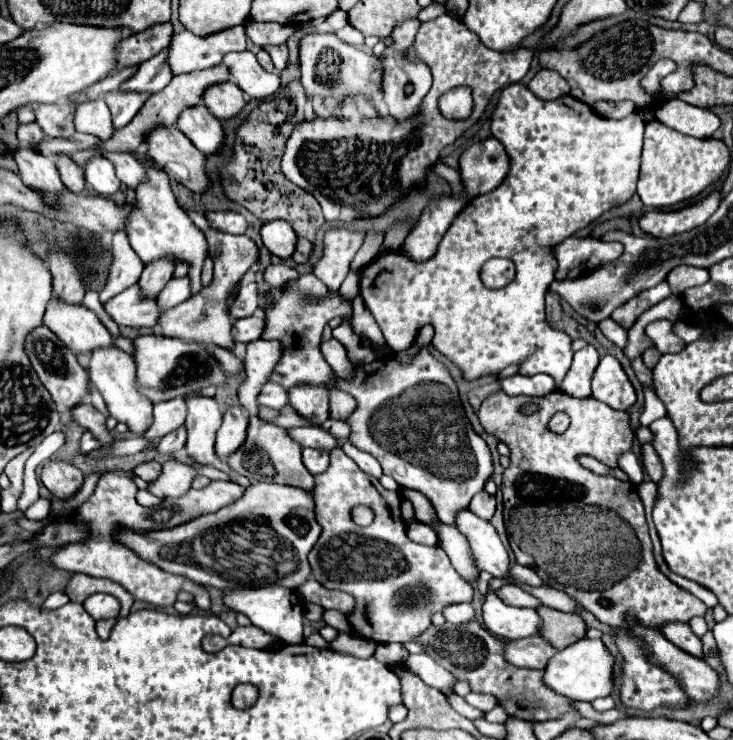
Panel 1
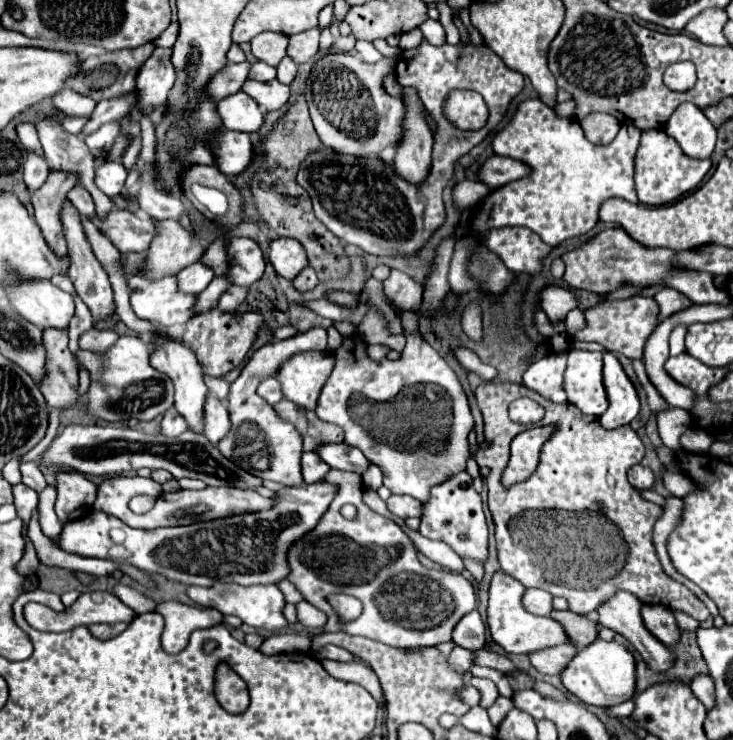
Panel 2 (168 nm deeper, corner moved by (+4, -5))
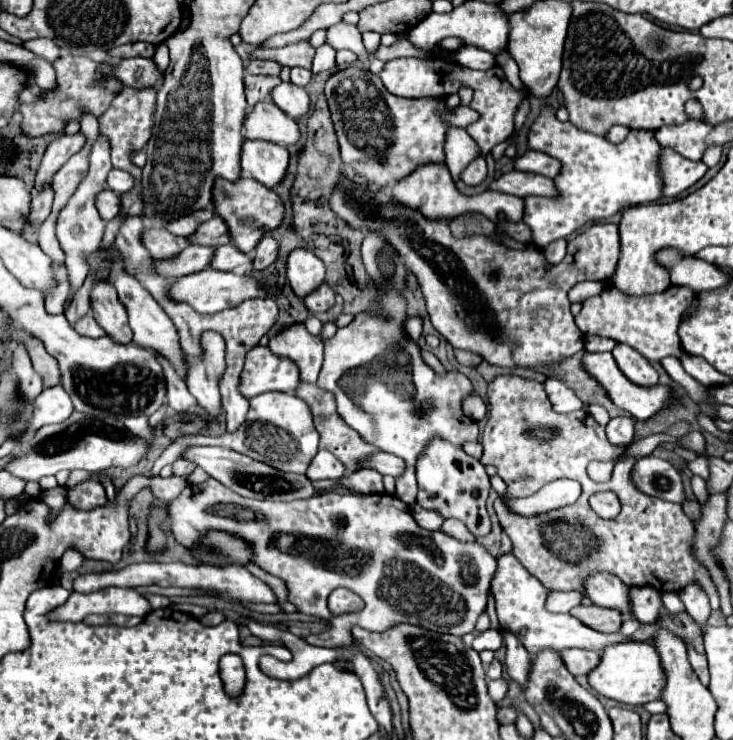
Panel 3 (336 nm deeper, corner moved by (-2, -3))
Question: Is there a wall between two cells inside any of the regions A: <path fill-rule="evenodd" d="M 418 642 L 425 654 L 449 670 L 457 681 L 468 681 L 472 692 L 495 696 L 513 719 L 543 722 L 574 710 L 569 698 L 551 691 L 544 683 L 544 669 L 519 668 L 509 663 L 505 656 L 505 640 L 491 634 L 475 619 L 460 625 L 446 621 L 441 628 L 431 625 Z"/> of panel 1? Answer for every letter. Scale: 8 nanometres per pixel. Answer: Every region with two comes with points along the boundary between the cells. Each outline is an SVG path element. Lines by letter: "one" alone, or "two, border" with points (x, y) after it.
A: one

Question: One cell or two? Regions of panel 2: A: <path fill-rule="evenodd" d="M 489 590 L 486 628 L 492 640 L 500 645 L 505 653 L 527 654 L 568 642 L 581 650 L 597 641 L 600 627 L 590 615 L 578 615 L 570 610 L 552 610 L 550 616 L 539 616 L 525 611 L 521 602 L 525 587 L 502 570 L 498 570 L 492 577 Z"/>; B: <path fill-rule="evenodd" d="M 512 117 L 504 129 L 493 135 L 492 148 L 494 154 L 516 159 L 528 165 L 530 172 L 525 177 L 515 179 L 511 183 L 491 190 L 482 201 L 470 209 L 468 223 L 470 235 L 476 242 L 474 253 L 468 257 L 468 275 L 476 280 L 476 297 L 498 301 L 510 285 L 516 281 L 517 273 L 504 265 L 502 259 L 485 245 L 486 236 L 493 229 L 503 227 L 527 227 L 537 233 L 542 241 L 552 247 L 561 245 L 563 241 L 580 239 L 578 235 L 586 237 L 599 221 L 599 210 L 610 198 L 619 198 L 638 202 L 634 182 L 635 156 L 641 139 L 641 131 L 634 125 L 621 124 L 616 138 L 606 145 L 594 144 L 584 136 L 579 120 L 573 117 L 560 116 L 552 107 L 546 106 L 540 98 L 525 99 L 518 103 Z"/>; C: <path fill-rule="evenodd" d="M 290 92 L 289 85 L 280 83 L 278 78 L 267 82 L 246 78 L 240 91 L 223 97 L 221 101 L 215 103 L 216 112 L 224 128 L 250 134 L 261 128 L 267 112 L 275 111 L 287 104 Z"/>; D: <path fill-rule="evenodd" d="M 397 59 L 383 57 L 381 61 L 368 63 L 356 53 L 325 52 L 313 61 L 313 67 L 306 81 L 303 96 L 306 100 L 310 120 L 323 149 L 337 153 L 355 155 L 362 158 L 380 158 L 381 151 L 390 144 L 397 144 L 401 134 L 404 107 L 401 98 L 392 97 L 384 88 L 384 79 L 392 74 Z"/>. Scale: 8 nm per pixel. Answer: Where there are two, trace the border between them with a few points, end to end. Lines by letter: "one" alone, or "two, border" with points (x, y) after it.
A: two, border (549, 616), (561, 626), (569, 641)
B: one
C: two, border (240, 90), (245, 92), (264, 114)
D: one

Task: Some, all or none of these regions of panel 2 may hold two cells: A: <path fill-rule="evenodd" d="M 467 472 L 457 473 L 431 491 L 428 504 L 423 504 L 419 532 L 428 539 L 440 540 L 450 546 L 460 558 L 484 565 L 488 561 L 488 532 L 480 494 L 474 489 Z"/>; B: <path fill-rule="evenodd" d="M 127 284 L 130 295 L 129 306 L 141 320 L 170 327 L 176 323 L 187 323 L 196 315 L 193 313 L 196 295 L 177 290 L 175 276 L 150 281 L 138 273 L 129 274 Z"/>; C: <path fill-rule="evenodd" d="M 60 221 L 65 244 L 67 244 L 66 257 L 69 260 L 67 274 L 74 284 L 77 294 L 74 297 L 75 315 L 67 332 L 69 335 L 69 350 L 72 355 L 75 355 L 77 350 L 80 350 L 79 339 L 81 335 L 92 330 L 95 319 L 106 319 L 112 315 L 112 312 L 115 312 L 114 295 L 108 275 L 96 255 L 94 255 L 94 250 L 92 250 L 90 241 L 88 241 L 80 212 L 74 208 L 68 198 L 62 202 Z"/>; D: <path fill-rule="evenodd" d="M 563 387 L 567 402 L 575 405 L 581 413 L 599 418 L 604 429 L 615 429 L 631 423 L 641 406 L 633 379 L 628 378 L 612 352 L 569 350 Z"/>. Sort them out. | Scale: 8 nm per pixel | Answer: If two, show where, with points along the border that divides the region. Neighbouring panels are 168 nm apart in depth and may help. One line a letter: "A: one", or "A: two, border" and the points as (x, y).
A: one
B: one
C: two, border (76, 296), (85, 304), (94, 320)
D: two, border (603, 353), (601, 372), (606, 407), (599, 418)

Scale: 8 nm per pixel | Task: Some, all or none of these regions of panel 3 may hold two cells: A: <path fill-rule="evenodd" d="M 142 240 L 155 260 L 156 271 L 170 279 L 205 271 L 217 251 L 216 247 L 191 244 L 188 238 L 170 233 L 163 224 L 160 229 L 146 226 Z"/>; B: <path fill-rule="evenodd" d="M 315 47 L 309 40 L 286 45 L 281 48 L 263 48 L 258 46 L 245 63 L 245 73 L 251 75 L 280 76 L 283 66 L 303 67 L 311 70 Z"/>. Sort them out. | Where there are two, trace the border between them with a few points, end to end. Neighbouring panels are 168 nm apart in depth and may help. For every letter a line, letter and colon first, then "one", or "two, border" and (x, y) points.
A: two, border (191, 244), (173, 258), (155, 260)
B: two, border (248, 61), (253, 59), (269, 59), (283, 65)

